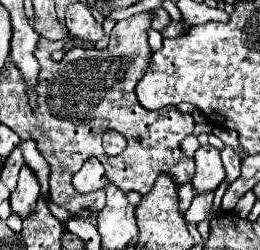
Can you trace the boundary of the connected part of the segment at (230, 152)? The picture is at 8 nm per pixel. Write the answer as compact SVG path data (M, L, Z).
M224 147L222 149L222 163L224 163L224 169L226 169L226 181L232 183L240 177L240 165L242 165L242 159L238 157L238 153L232 149L232 147Z

